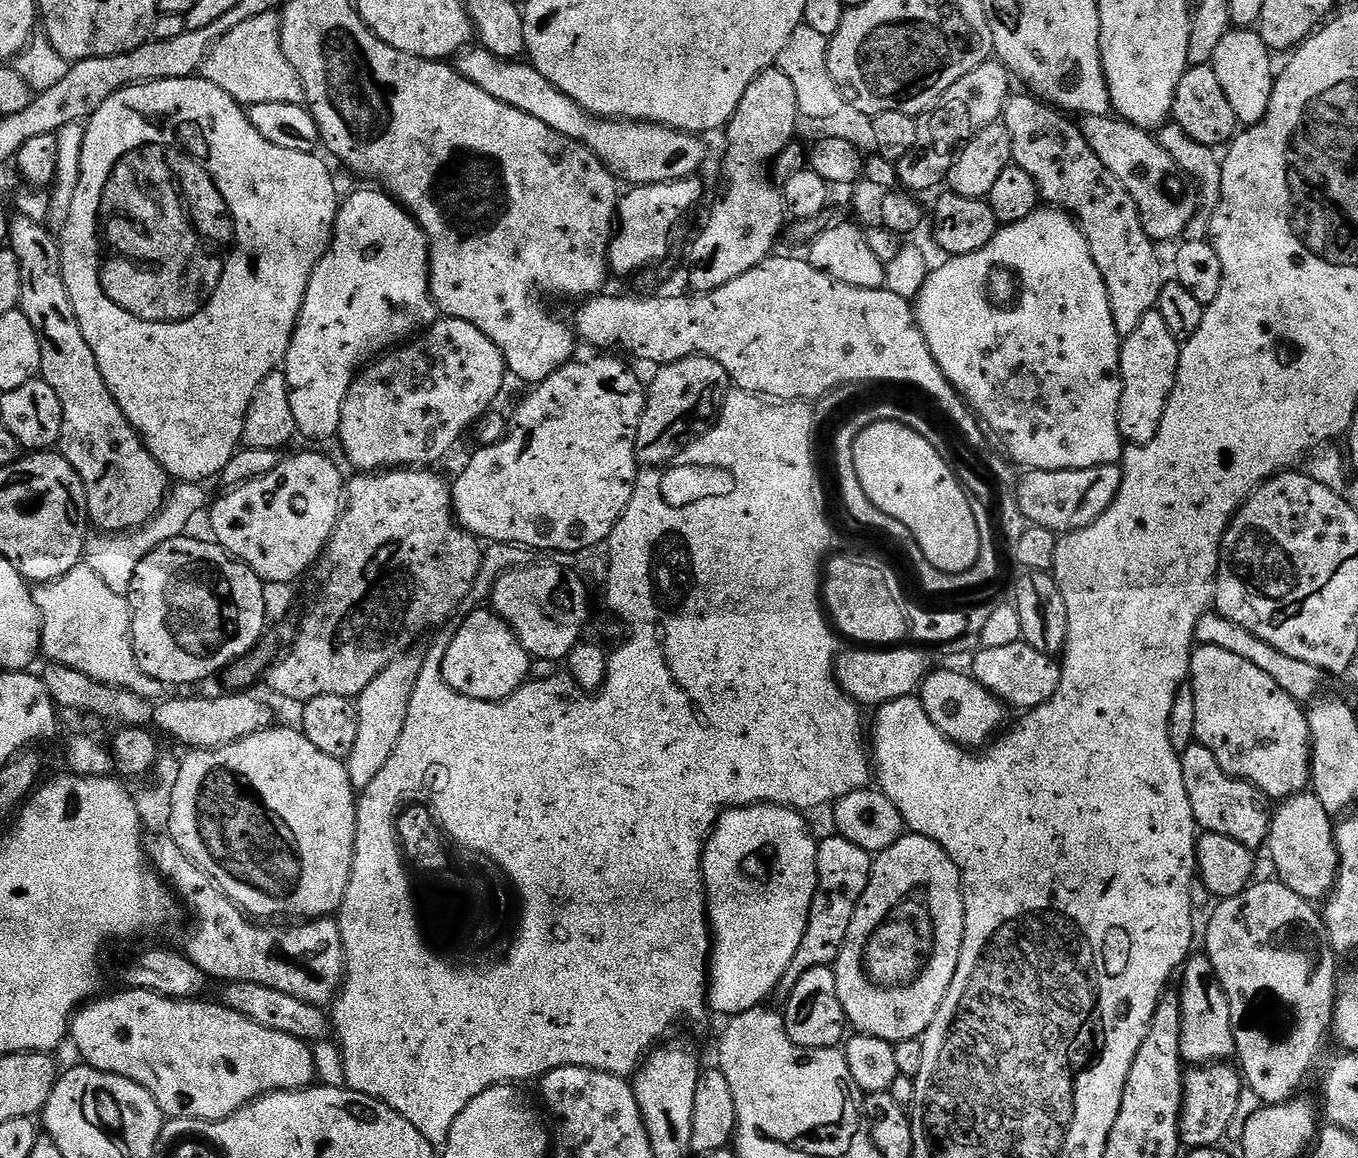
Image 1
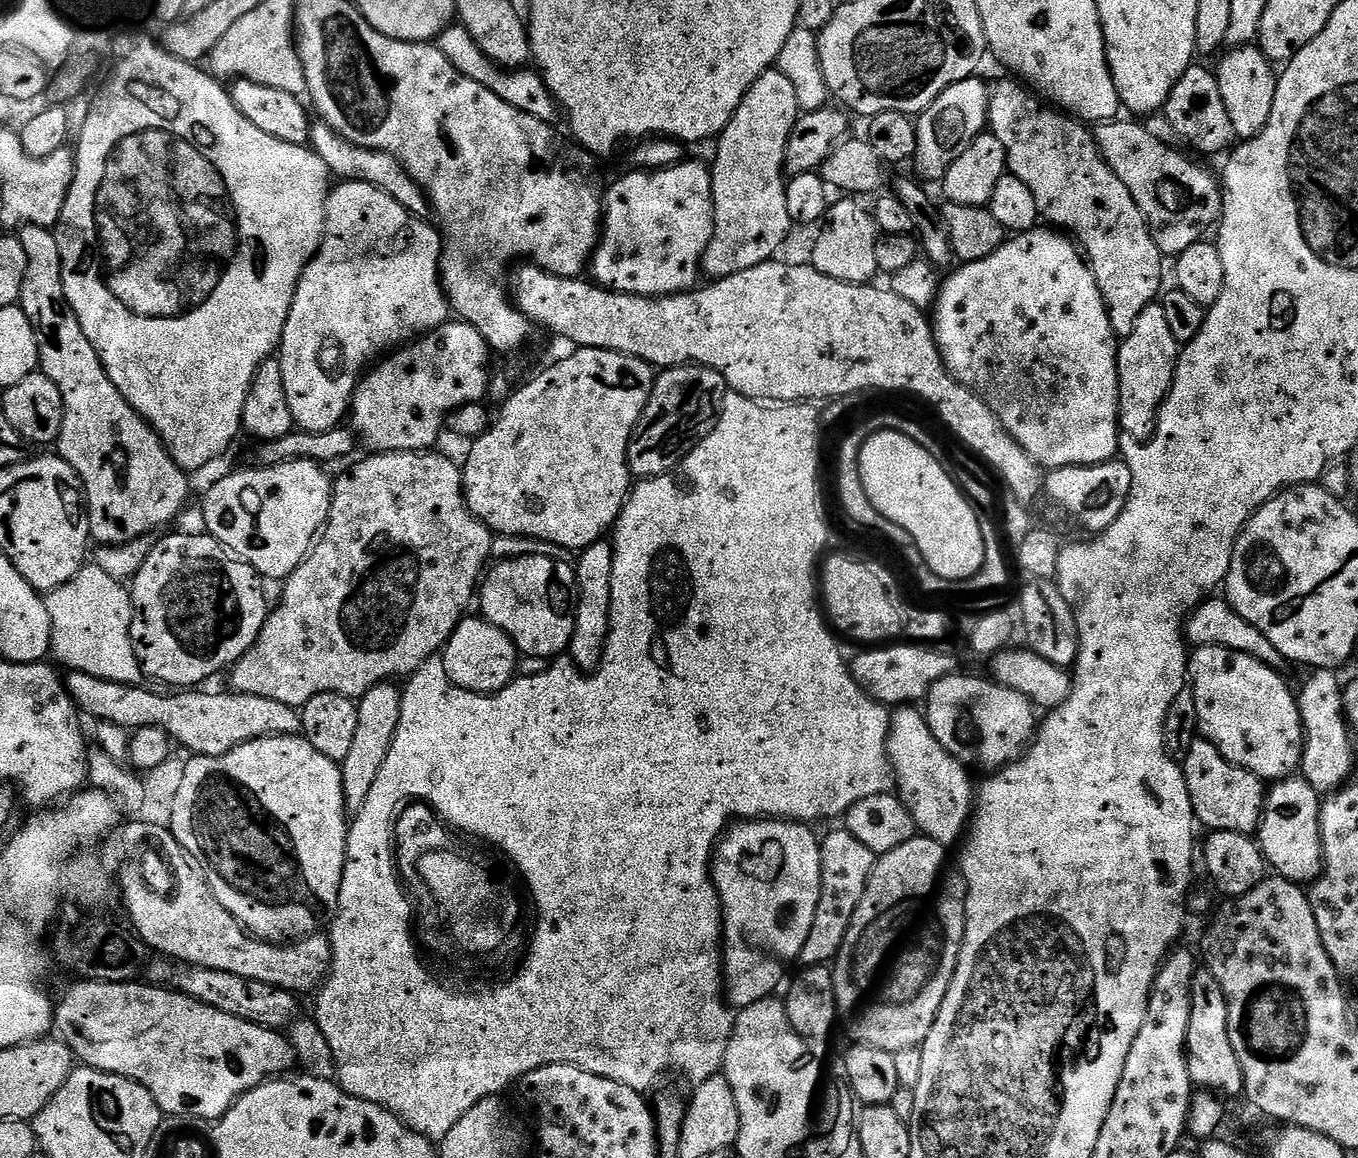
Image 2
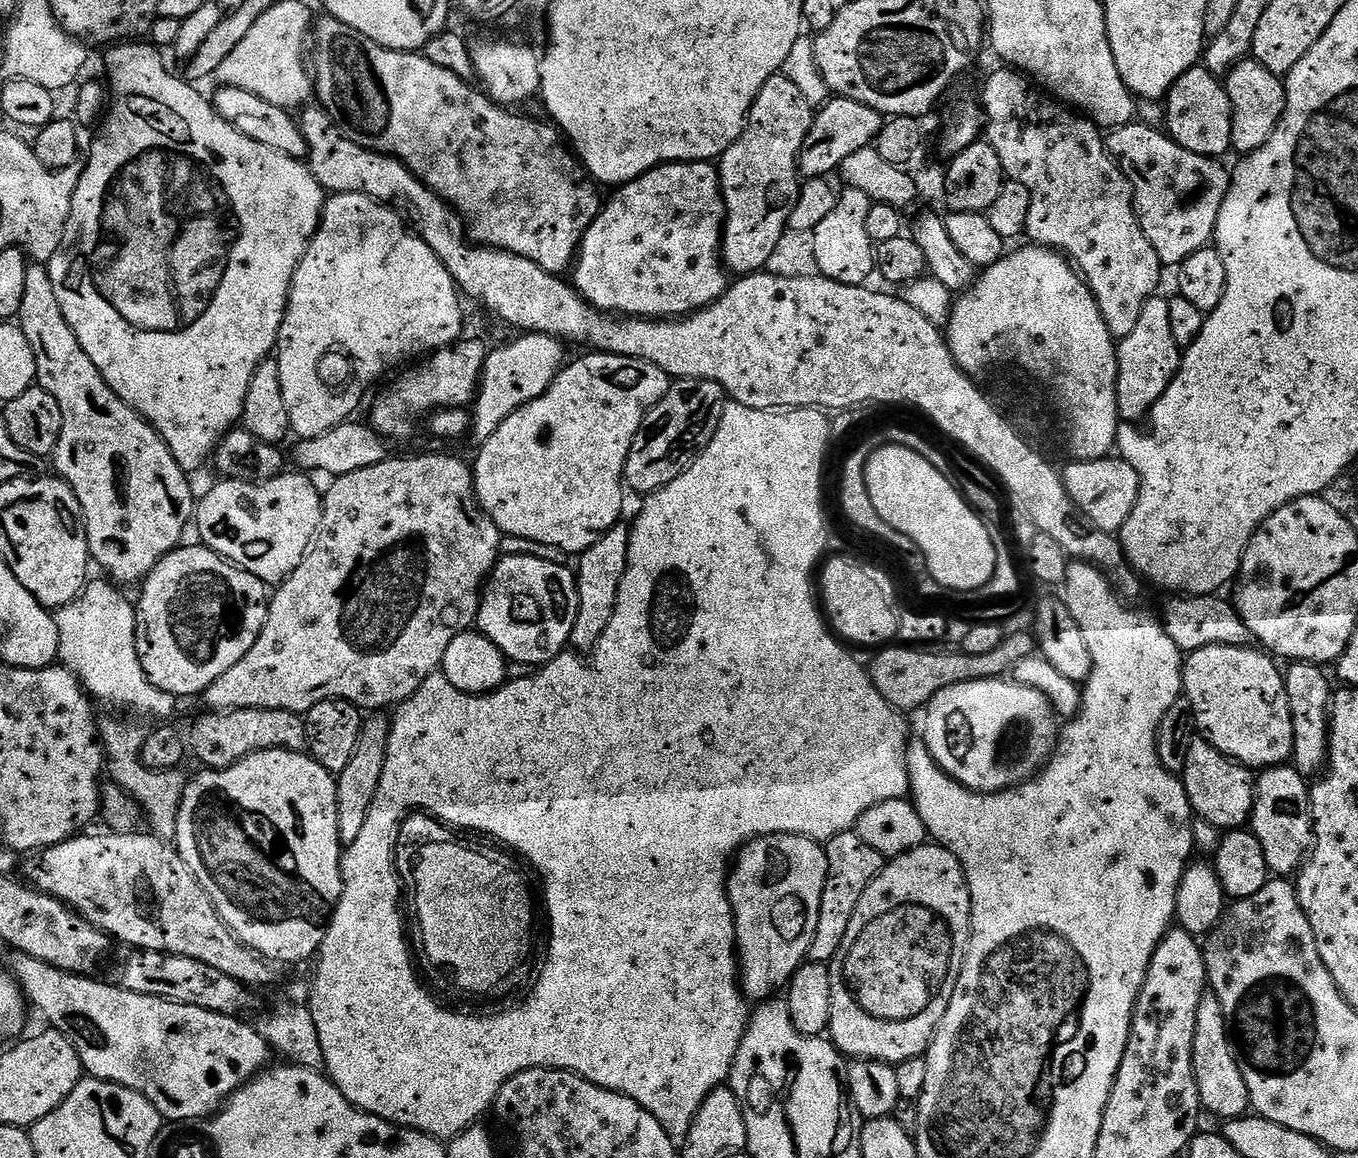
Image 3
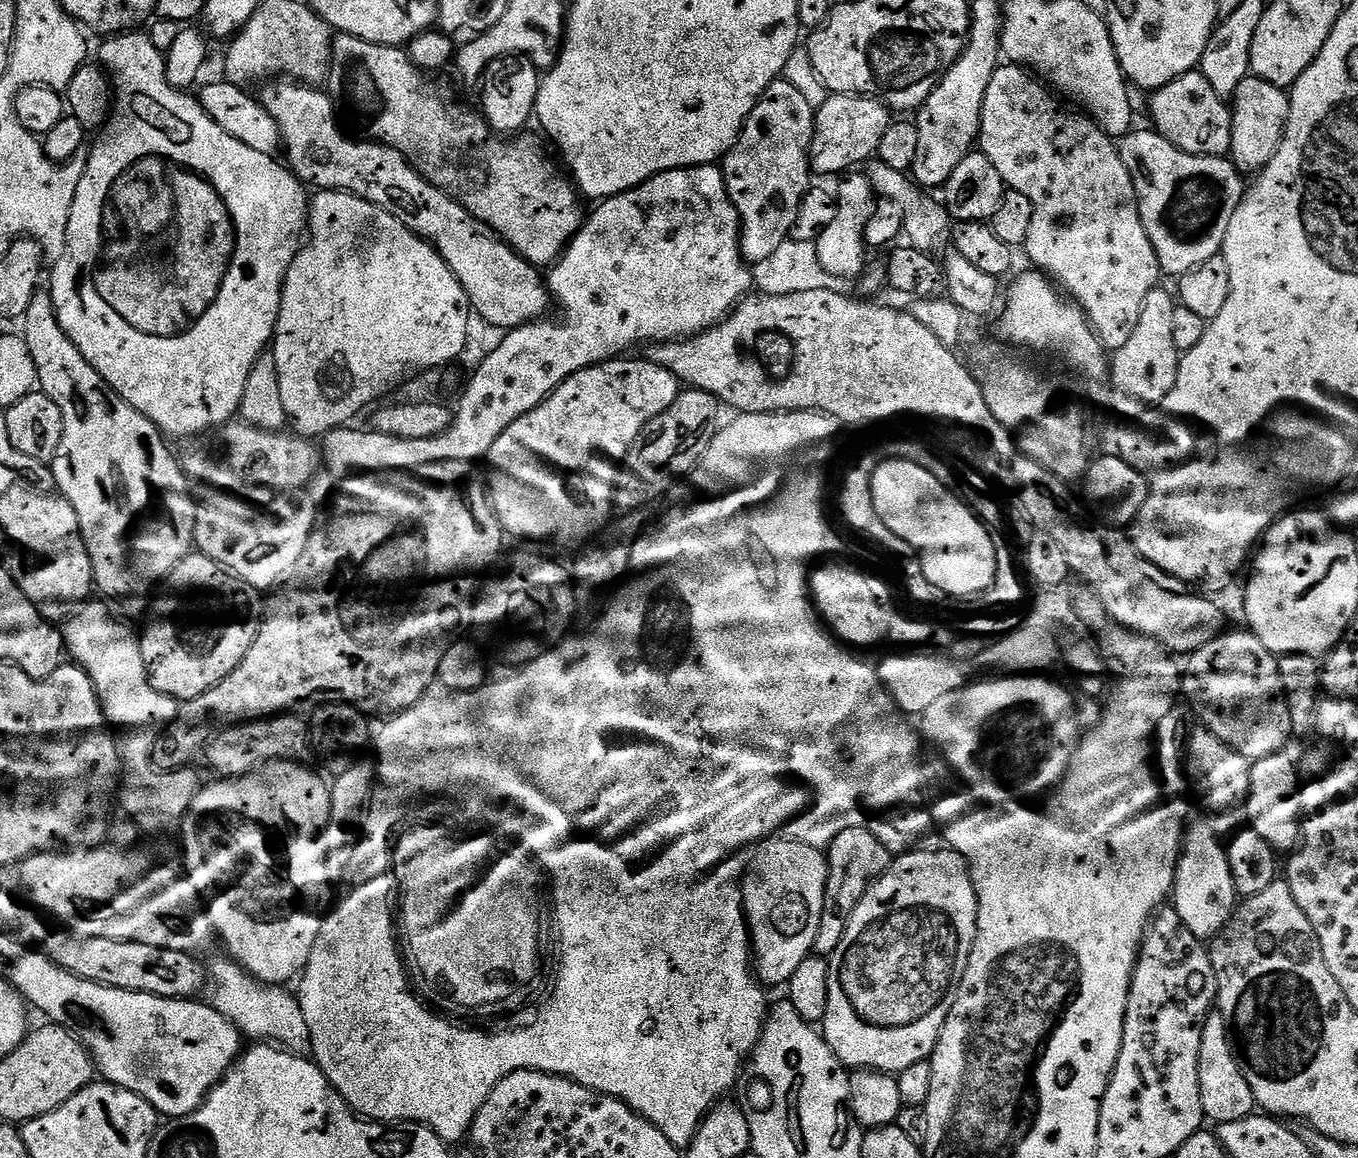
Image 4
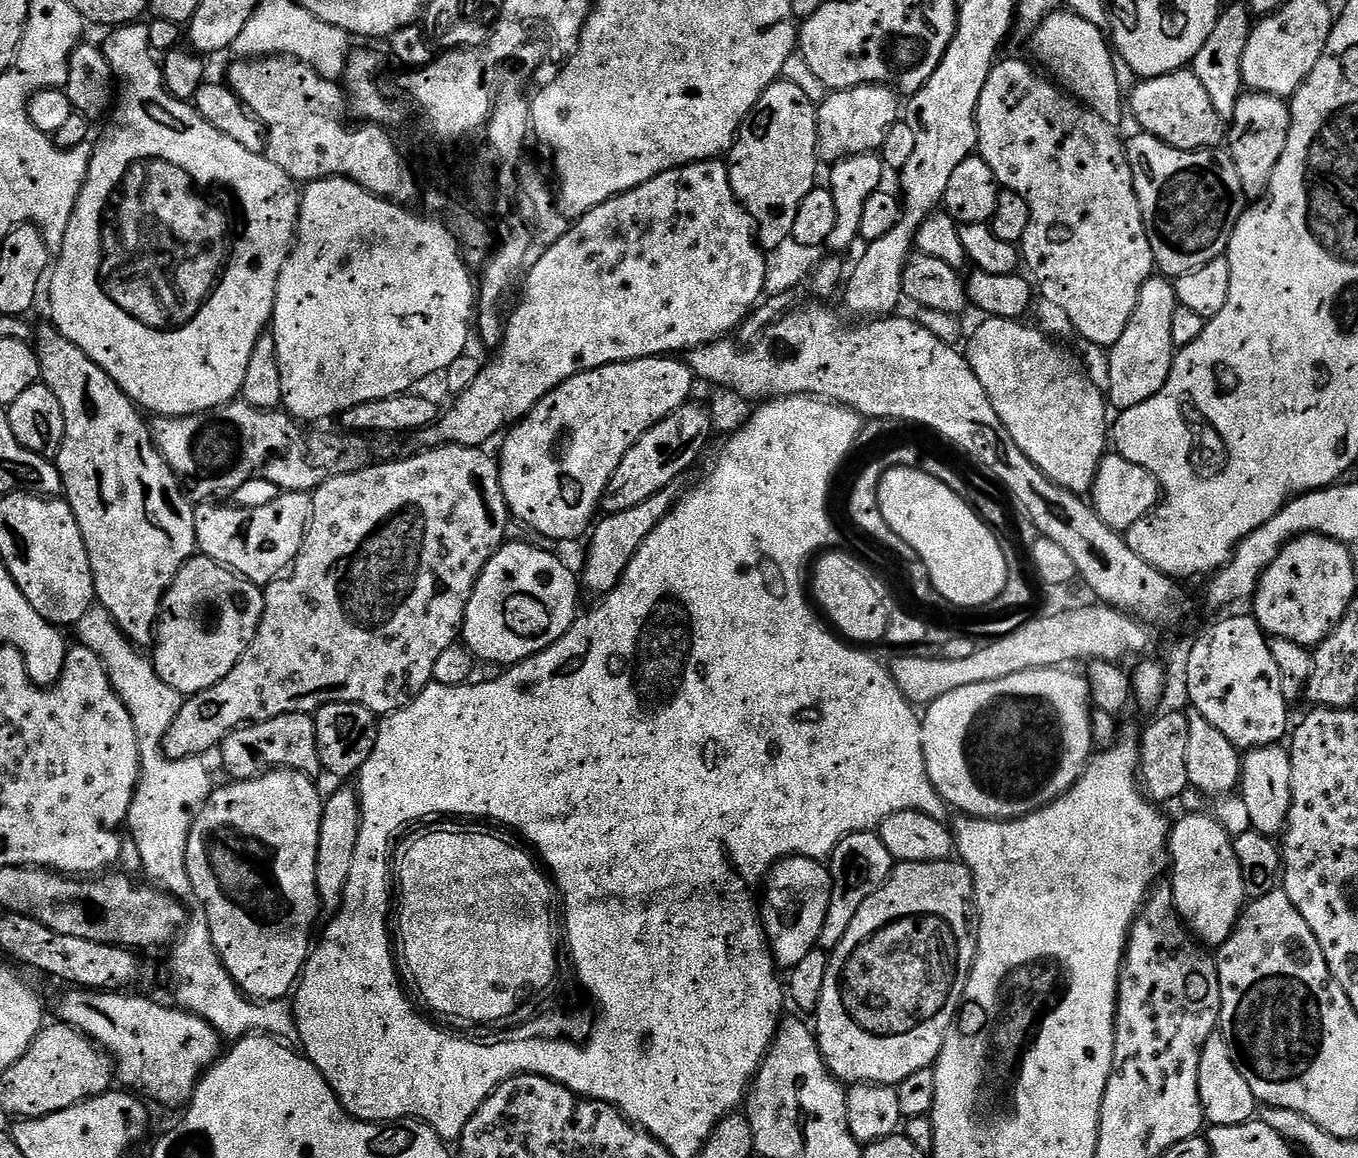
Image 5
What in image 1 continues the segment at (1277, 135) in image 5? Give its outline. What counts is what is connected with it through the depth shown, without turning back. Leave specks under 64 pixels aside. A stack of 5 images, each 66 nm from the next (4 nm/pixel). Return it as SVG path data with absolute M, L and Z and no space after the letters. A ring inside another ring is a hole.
M1233 27L1232 31L1222 38L1218 50L1214 50L1212 69L1218 74L1218 83L1230 101L1237 121L1241 125L1251 126L1260 123L1268 112L1272 87L1276 85L1277 77L1272 76L1272 59L1274 53L1262 42L1259 31L1252 28Z

